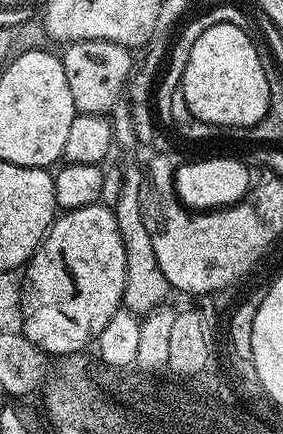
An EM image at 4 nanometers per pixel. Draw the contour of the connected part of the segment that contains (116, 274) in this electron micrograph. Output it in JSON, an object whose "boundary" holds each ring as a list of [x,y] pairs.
{"boundary":[[[96,204],[60,213],[55,221],[52,222],[51,229],[44,236],[43,243],[38,246],[34,256],[31,257],[35,262],[35,266],[26,263],[26,313],[28,317],[26,317],[24,325],[27,329],[27,334],[30,334],[31,338],[35,339],[35,342],[42,343],[42,346],[46,346],[48,350],[72,350],[76,348],[76,346],[79,346],[87,338],[88,333],[93,334],[99,330],[99,327],[105,328],[105,324],[109,324],[109,319],[113,317],[113,312],[117,312],[123,306],[123,289],[125,288],[126,280],[125,247],[122,244],[121,233],[117,230],[114,209],[110,205],[103,205],[107,204]]]}

